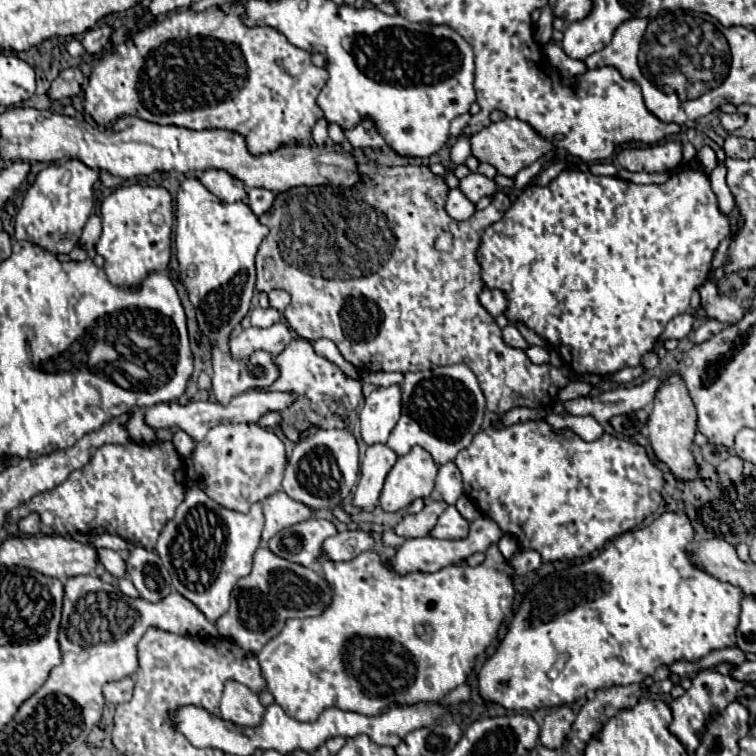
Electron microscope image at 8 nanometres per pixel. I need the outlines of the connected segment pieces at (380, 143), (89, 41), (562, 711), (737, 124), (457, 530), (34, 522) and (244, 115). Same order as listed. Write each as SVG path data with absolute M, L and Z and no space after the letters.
M363 120L357 128L347 130L345 136L347 136L349 144L351 144L355 150L361 150L361 148L381 150L381 148L385 146L385 140L381 138L381 134L377 132L377 128L373 126L371 120Z
M103 24L103 26L99 26L99 28L91 28L89 32L85 32L85 36L83 36L81 42L83 42L83 46L85 46L85 50L87 50L89 54L97 54L97 52L101 52L103 46L107 44L111 32L113 32L113 28L111 28L109 24Z
M559 706L559 708L551 710L545 716L543 726L541 726L541 734L539 734L541 744L547 748L559 748L563 744L565 736L569 734L573 720L575 720L575 714L567 706Z
M721 114L721 126L727 132L735 132L737 128L741 128L745 124L745 116L743 114Z
M447 506L447 510L439 516L433 532L429 536L439 540L459 540L469 532L469 522L457 512L455 506Z
M35 512L21 518L17 524L19 524L19 530L25 534L37 534L39 532L39 516Z
M233 4L227 10L219 8L219 6L211 6L205 12L191 12L191 10L179 10L179 12L171 12L167 18L151 24L149 28L145 28L143 32L131 36L129 40L125 40L123 44L115 46L111 52L107 52L93 68L89 82L85 86L85 112L103 128L111 128L115 124L117 118L121 116L137 116L143 118L147 122L155 122L155 124L175 124L175 126L183 126L189 130L209 130L209 128L225 128L225 130L233 130L237 134L241 134L245 138L245 144L249 148L249 154L259 156L259 154L267 154L267 152L275 152L281 146L289 146L289 144L305 144L311 140L311 130L315 126L315 122L319 118L323 118L321 108L317 106L317 96L321 92L321 88L327 82L327 72L317 68L311 62L311 54L307 50L301 50L293 44L287 42L287 38L277 32L275 28L269 26L245 26L243 24L243 4Z

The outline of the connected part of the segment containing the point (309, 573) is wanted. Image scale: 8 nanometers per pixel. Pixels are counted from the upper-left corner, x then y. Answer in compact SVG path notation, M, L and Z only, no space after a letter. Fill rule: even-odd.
M259 546L255 556L253 556L253 570L249 576L243 576L237 580L231 596L231 606L229 610L215 622L219 634L237 646L245 648L247 652L259 652L273 636L277 636L289 618L307 618L307 616L319 616L331 602L331 590L323 576L311 568L305 568L301 564L293 564L285 558L275 556L267 546Z

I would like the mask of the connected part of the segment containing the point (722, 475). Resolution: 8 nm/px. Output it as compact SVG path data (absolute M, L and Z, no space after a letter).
M737 454L725 458L725 460L717 466L717 475L719 480L728 481L730 485L742 481L744 464L745 462L743 462Z

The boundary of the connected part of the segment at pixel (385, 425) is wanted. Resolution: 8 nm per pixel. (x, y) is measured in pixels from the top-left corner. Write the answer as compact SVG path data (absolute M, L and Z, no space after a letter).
M401 386L375 388L359 412L361 438L365 444L385 444L389 432L397 424L401 414Z

